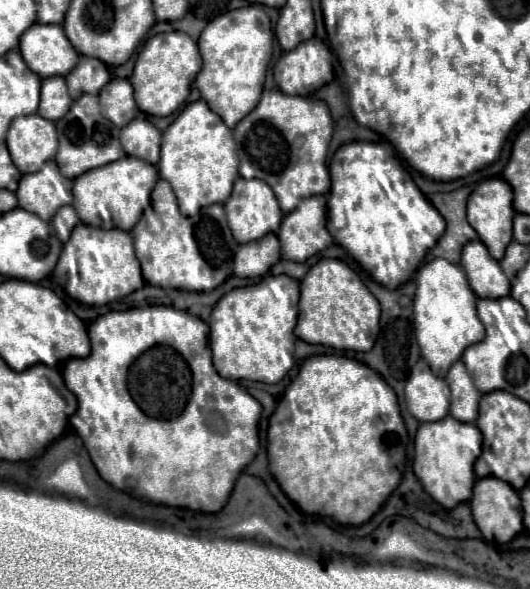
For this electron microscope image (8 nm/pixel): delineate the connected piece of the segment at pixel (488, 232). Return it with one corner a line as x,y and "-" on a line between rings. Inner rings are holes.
490,178
484,180
474,194
470,194
468,198
468,222
470,226
476,230
476,234
480,236
480,242
486,244
488,252
496,258
502,260
506,246
512,242
512,218
514,218
514,208
510,204
512,200
512,192
510,192
510,184
506,184
506,180
502,178

